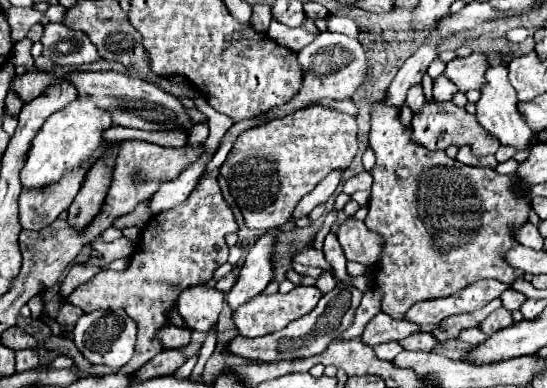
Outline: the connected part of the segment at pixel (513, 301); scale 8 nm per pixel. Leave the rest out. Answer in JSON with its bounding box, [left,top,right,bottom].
[501,288,525,310]

